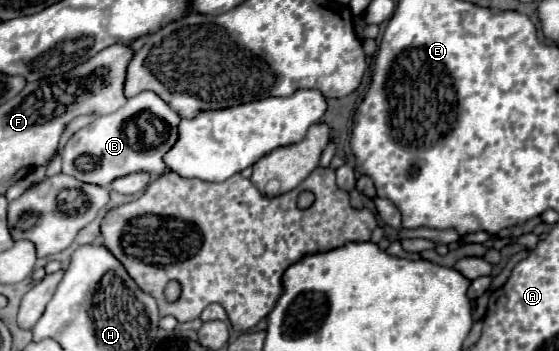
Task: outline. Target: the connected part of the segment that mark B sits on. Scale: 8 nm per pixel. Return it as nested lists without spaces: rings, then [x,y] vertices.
[[[155,92],[133,96],[117,112],[97,118],[71,136],[71,140],[61,150],[63,172],[79,178],[81,182],[91,182],[97,186],[109,186],[113,180],[133,172],[161,176],[167,172],[163,156],[177,142],[179,122],[181,116],[175,114]]]

